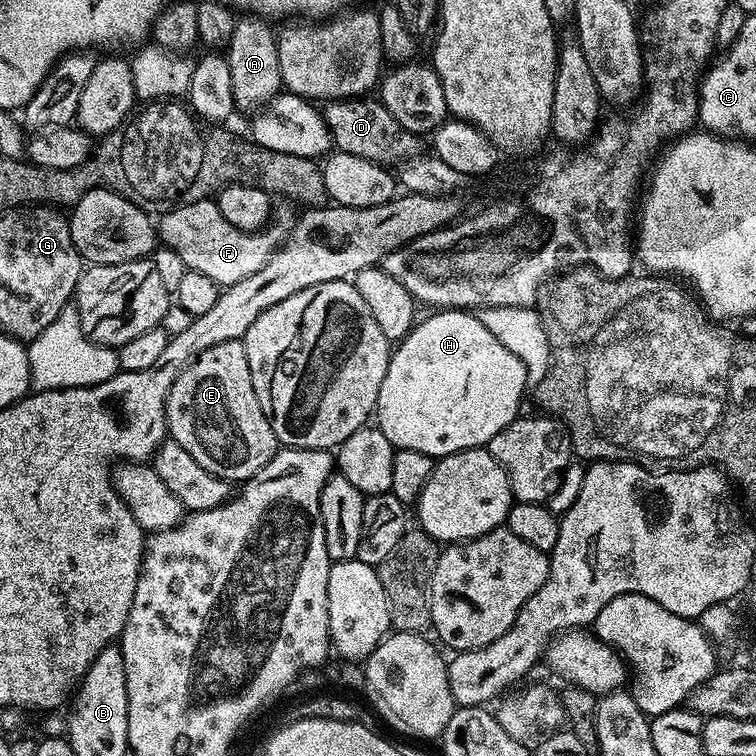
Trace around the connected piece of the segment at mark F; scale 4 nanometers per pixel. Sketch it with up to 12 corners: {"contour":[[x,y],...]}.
{"contour":[[215,199],[158,220],[159,243],[221,286],[262,270],[290,231],[226,222]]}

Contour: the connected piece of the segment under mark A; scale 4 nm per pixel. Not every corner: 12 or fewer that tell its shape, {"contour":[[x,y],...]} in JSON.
{"contour":[[237,19],[226,55],[237,109],[281,91],[277,33]]}

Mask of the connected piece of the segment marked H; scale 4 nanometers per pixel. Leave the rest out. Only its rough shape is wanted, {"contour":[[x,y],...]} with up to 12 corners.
{"contour":[[468,310],[391,349],[374,420],[393,448],[483,448],[526,366]]}

